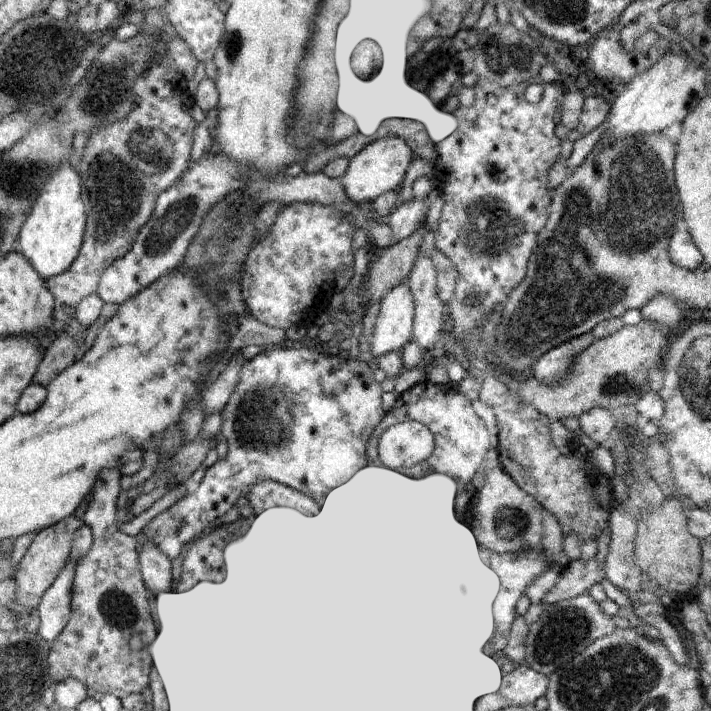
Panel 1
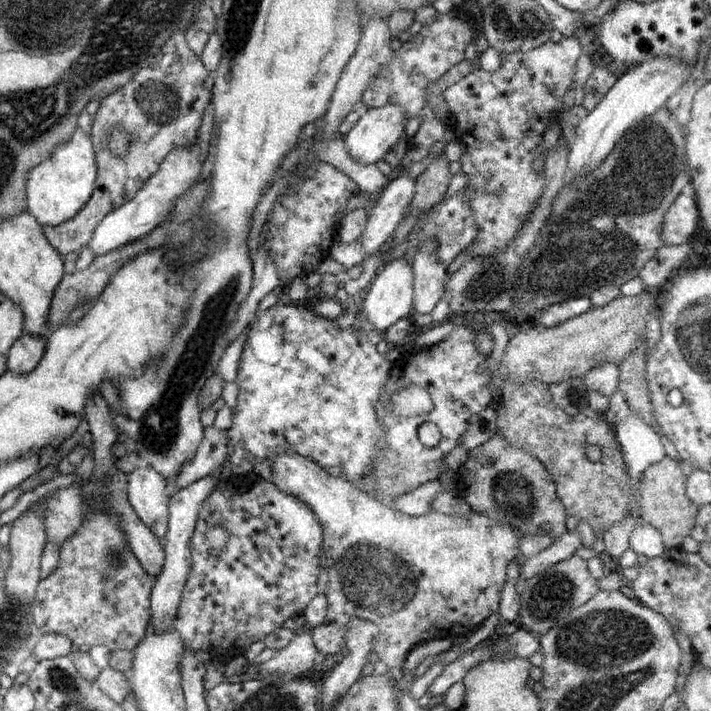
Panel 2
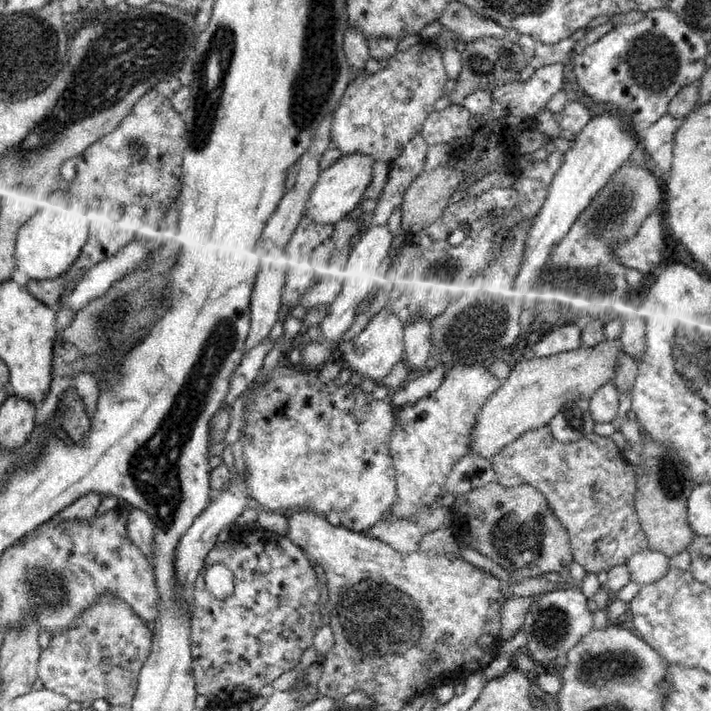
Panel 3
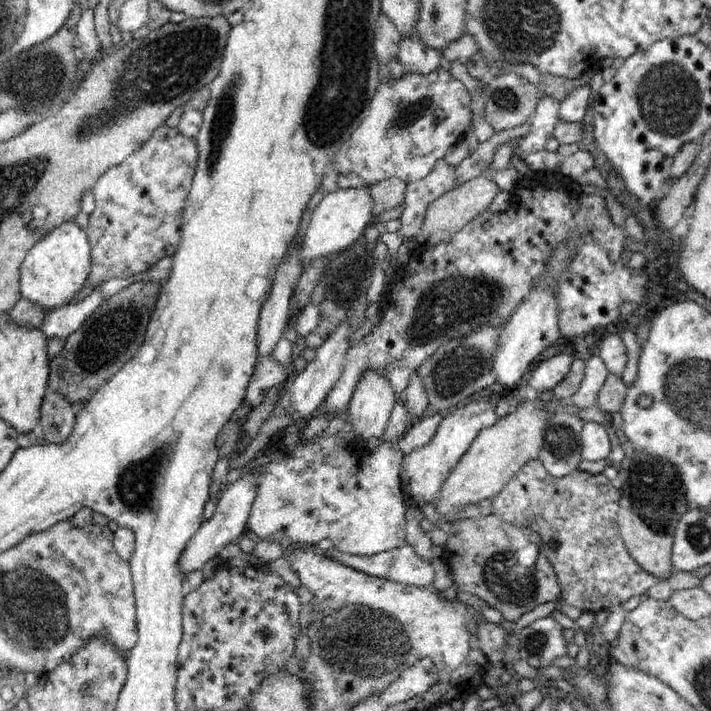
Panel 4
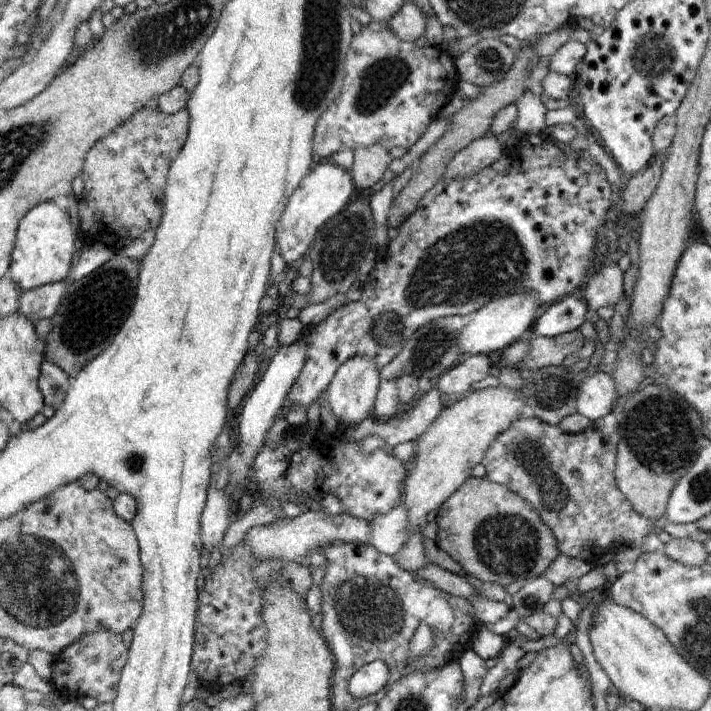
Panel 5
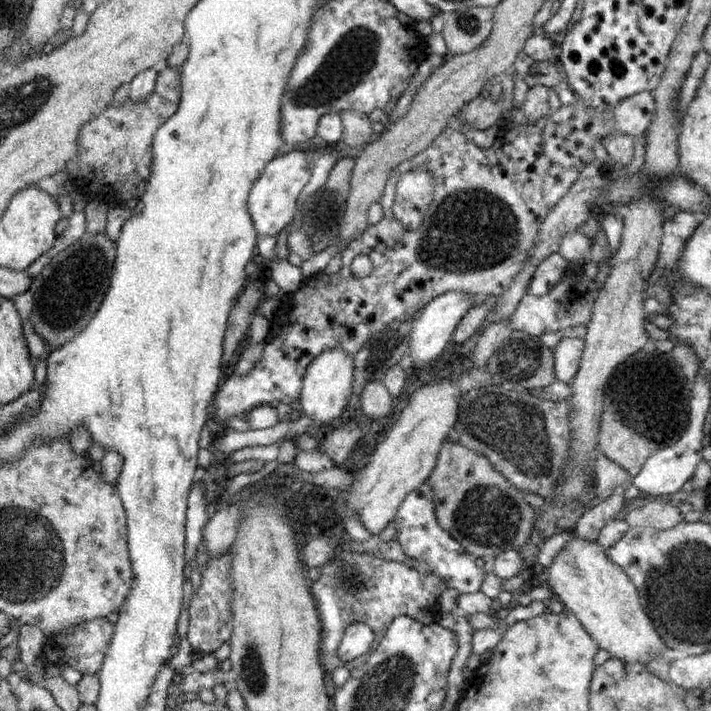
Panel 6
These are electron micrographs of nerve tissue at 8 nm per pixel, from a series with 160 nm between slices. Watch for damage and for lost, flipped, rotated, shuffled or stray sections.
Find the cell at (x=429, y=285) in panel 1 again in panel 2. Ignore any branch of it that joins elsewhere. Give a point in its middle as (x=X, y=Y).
(x=430, y=277)

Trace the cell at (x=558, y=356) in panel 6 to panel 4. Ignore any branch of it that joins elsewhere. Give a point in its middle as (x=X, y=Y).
(x=595, y=445)

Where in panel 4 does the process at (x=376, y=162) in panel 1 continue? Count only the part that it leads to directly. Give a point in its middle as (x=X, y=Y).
(x=341, y=219)

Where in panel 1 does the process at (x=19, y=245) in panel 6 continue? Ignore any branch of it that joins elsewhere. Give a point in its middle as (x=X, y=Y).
(x=52, y=240)

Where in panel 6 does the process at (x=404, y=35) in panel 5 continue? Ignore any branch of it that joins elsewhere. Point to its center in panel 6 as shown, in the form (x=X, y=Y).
(x=406, y=0)

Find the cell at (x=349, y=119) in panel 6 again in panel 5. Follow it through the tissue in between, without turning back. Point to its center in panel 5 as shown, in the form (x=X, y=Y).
(x=370, y=164)

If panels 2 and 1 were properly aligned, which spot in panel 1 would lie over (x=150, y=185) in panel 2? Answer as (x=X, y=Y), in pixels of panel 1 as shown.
(x=139, y=234)

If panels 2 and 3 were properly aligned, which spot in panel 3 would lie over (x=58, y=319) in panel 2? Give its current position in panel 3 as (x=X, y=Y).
(x=56, y=372)

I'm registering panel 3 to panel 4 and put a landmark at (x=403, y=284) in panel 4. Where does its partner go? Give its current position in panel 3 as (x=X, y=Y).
(x=393, y=255)

